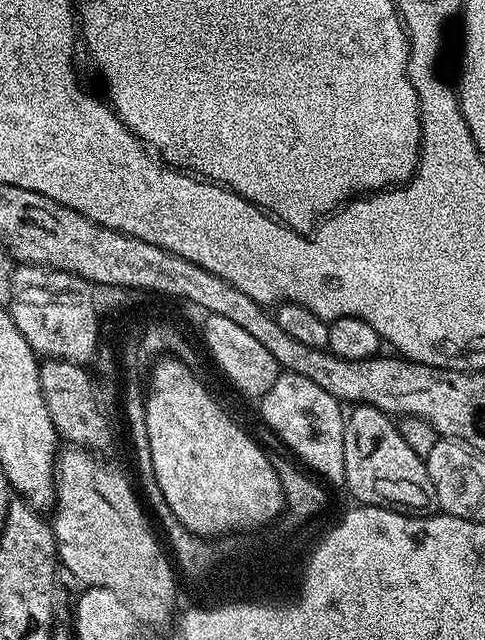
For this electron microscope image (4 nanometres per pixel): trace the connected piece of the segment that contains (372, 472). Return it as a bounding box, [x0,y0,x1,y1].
[343,405,436,513]

